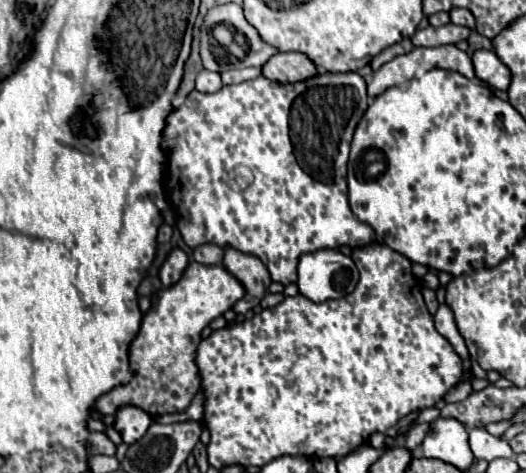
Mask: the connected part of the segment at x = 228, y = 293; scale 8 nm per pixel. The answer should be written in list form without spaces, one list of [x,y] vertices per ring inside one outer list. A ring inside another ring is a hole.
[[[191,261],[181,281],[161,291],[153,301],[151,311],[143,317],[139,335],[129,351],[131,369],[135,371],[133,379],[125,387],[115,387],[99,397],[95,403],[97,411],[103,415],[115,415],[127,405],[135,405],[151,417],[185,411],[201,389],[199,367],[195,365],[195,349],[199,347],[201,331],[213,319],[229,311],[243,295],[245,287],[223,265],[199,265]]]

